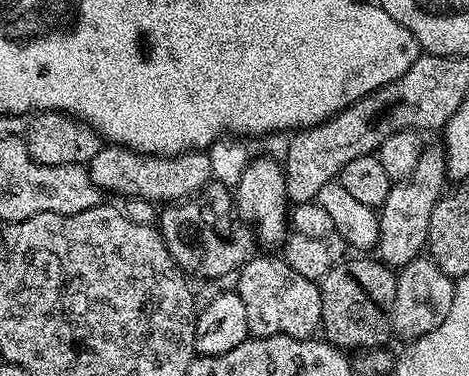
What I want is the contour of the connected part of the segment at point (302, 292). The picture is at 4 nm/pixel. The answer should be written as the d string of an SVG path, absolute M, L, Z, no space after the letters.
M277 255L254 256L243 263L236 273L236 291L248 310L248 330L251 337L287 336L311 339L322 323L322 290L315 281L296 274L288 262Z

